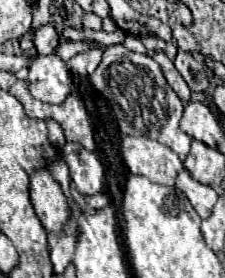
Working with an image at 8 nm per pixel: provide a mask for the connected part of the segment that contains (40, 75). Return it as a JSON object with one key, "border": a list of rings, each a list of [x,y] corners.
{"border":[[[56,53],[34,57],[28,77],[28,87],[34,99],[58,105],[70,95],[70,83],[70,71]]]}

